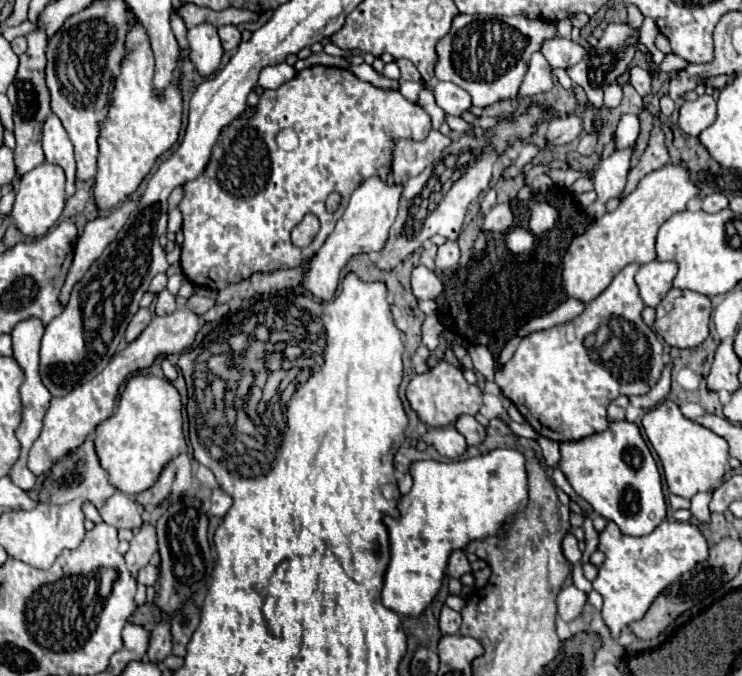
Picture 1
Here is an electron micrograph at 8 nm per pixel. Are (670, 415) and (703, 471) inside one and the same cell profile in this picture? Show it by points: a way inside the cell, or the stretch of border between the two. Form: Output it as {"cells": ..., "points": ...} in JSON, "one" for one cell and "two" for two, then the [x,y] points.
{"cells":"one","points":[[680,443]]}

